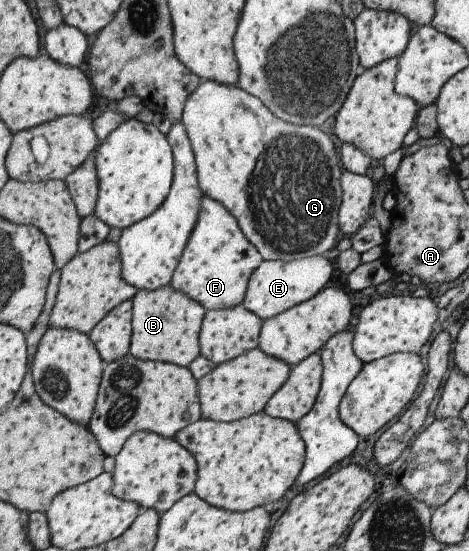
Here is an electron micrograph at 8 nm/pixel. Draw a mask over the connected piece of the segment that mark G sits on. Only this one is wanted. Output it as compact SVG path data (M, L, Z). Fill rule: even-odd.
M212 80L202 81L194 90L194 93L188 96L184 104L181 119L181 124L185 127L195 155L200 189L204 195L220 202L235 217L248 241L252 242L256 249L258 249L264 260L290 261L310 256L324 255L328 249L332 249L337 245L336 239L338 239L338 212L341 206L343 191L340 181L342 169L340 169L340 159L336 155L336 147L334 147L334 142L332 142L333 139L316 126L310 124L292 125L292 123L286 123L286 121L280 121L278 117L276 119L274 117L275 115L262 103L261 99L258 99L258 97L251 93L245 92L241 87L237 85L224 85ZM304 159L310 159L308 169L306 169L306 185L296 185L296 179L300 179L304 183Z

